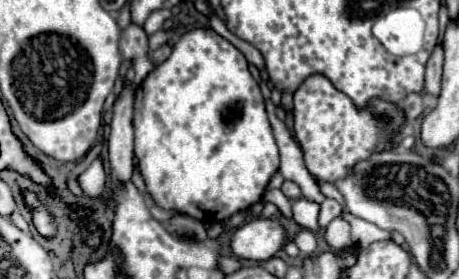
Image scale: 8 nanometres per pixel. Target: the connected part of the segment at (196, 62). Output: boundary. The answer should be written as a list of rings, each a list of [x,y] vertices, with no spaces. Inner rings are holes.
[[[193,29],[187,31],[179,37],[179,41],[173,45],[171,55],[167,57],[165,63],[157,65],[141,83],[141,89],[135,91],[135,119],[133,119],[133,127],[135,127],[135,157],[139,159],[139,171],[145,179],[147,191],[153,197],[153,201],[167,209],[167,211],[177,211],[177,213],[185,213],[193,219],[199,219],[203,223],[219,223],[229,219],[233,213],[243,211],[247,207],[251,207],[253,203],[257,203],[263,197],[263,191],[271,179],[271,175],[279,169],[279,151],[277,151],[277,143],[273,139],[273,129],[269,125],[267,119],[267,111],[265,111],[265,101],[261,95],[261,89],[257,85],[257,81],[253,79],[251,71],[249,71],[249,63],[243,57],[243,53],[231,45],[225,37],[217,35],[213,29]]]

